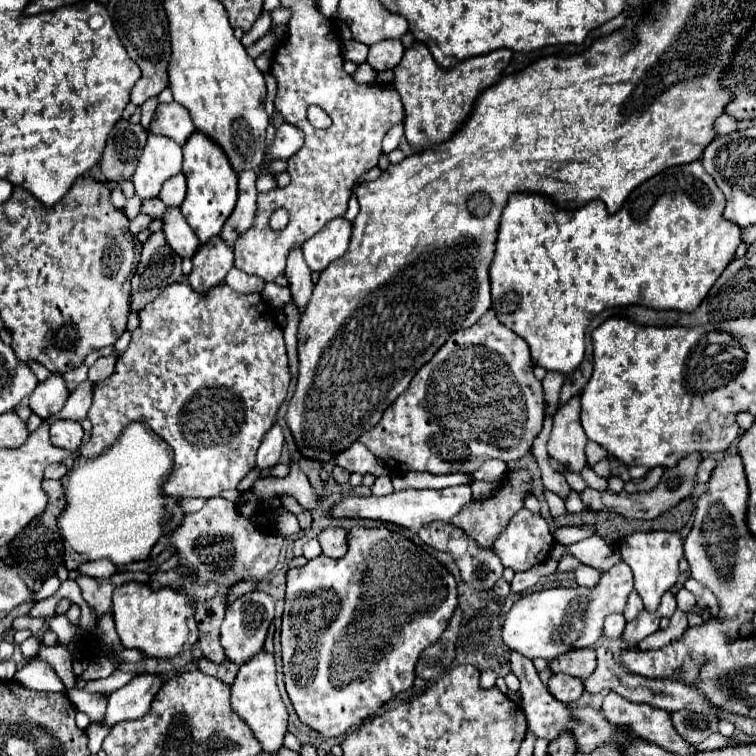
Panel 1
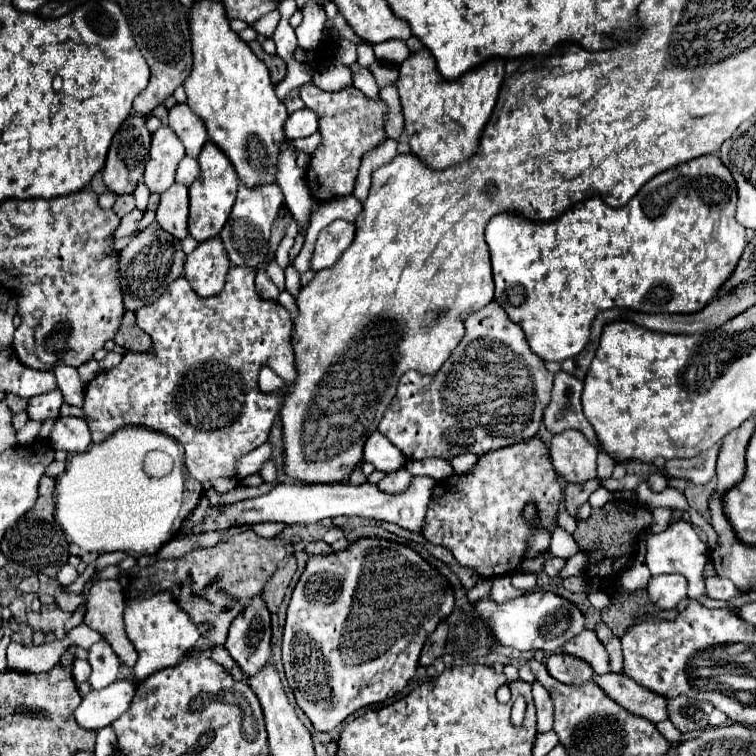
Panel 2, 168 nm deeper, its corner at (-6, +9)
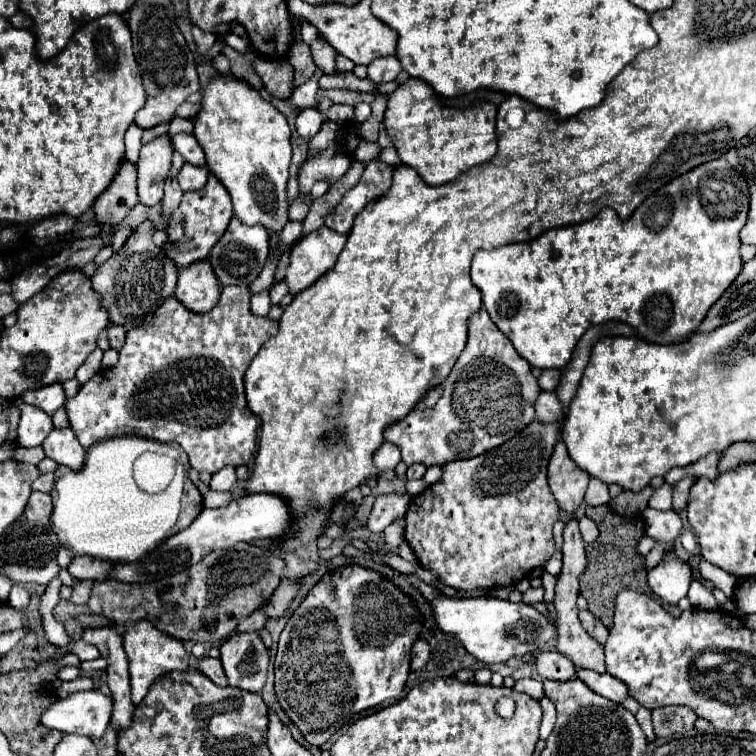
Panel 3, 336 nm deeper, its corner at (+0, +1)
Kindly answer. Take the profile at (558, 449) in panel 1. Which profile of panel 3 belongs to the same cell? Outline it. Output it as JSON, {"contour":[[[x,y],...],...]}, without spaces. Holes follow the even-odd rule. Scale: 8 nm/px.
{"contour":[[[559,439],[549,459],[549,487],[559,507],[567,513],[575,513],[585,497],[587,483],[589,475],[577,467],[565,449],[565,443]]]}

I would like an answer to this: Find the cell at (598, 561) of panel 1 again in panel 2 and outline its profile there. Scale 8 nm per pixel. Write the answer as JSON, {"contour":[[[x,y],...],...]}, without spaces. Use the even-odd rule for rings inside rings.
{"contour":[[[555,529],[553,535],[551,535],[549,551],[551,551],[555,557],[569,559],[569,557],[573,557],[575,553],[579,553],[579,545],[575,545],[575,539],[573,539],[571,535],[567,535],[563,529]]]}

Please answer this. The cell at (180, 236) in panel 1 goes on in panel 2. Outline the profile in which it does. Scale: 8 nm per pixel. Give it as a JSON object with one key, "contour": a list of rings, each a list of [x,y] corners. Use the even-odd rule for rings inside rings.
{"contour":[[[173,183],[173,187],[169,187],[161,195],[157,221],[167,233],[171,233],[177,239],[183,239],[187,237],[187,209],[189,209],[187,187]]]}

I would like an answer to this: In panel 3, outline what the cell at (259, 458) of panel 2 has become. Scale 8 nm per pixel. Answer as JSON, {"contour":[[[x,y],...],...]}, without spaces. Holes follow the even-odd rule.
{"contour":[[[223,467],[217,471],[209,483],[213,491],[229,491],[237,483],[237,469],[235,467]]]}

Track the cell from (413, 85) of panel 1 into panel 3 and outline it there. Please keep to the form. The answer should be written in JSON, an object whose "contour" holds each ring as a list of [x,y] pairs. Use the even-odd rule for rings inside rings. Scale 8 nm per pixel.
{"contour":[[[411,77],[389,95],[383,123],[401,163],[413,167],[425,183],[441,185],[495,155],[496,115],[497,107],[491,101],[475,101],[467,109],[443,107],[425,81]]]}

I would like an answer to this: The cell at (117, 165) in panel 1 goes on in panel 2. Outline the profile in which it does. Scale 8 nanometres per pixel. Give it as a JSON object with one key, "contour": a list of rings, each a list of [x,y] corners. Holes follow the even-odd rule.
{"contour":[[[131,115],[115,133],[109,155],[107,155],[107,163],[103,169],[103,183],[113,195],[131,195],[137,183],[143,181],[143,169],[145,169],[145,161],[149,153],[149,143],[151,143],[151,133],[145,127],[145,119],[139,115]]]}

